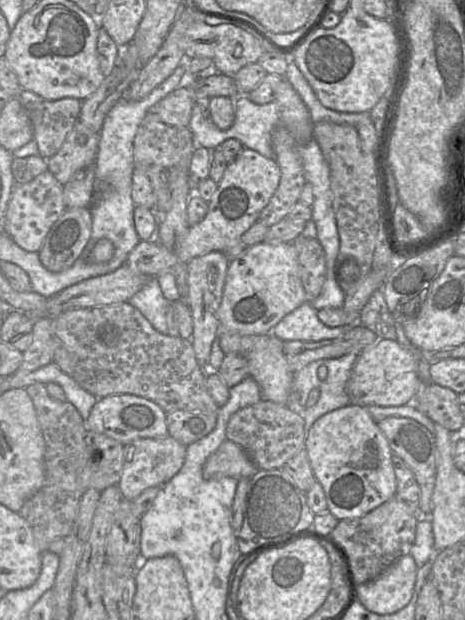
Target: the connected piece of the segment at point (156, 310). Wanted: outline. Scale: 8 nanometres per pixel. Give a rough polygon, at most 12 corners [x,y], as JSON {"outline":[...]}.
{"outline":[[156,277],[149,278],[128,303],[158,332],[168,335],[170,301]]}

